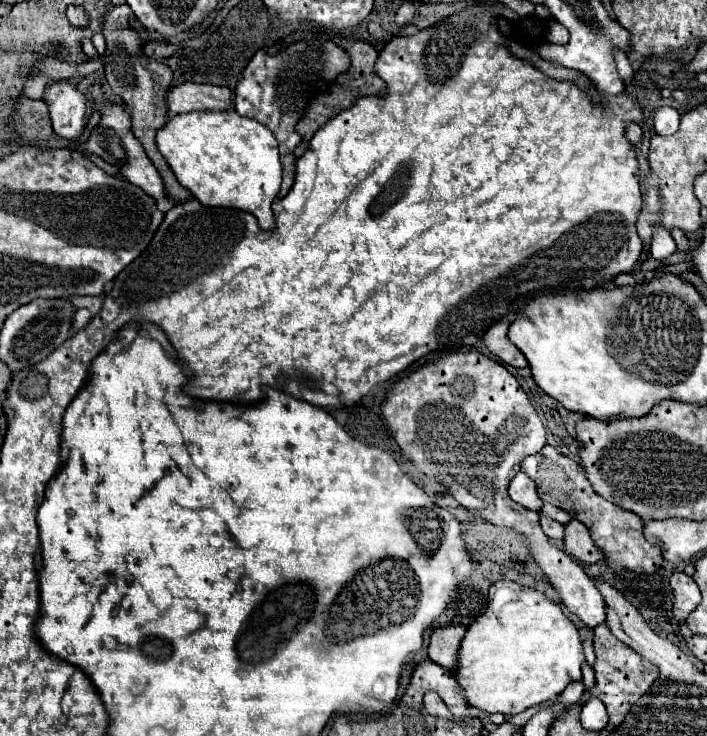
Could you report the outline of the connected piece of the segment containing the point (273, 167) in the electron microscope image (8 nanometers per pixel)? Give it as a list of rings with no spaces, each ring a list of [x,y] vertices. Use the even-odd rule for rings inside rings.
[[[190,111],[188,115],[176,115],[174,119],[160,129],[156,137],[158,151],[168,161],[170,169],[174,171],[176,179],[182,187],[186,187],[202,205],[206,207],[232,207],[252,213],[258,219],[260,229],[270,231],[276,223],[274,213],[270,209],[272,201],[276,199],[282,183],[282,163],[278,155],[278,141],[272,131],[260,125],[254,119],[244,119],[236,111],[224,113],[208,113],[208,111]]]

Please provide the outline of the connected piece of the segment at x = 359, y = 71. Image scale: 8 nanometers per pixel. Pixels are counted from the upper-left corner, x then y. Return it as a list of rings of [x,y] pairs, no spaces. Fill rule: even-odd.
[[[336,37],[336,41],[340,41],[340,45],[344,45],[344,49],[348,51],[350,59],[352,59],[352,67],[348,69],[348,73],[340,75],[338,81],[336,81],[336,87],[324,95],[318,95],[318,99],[312,99],[314,103],[314,109],[306,111],[306,115],[302,117],[302,121],[298,121],[298,133],[302,135],[302,143],[296,147],[296,157],[302,157],[304,151],[308,149],[308,143],[310,139],[314,137],[314,133],[330,119],[334,117],[336,113],[340,113],[342,109],[348,109],[350,105],[354,105],[360,97],[384,97],[384,93],[388,93],[388,85],[376,75],[374,71],[374,65],[376,65],[376,59],[378,59],[378,51],[370,45],[370,43],[364,43],[364,41],[358,41],[358,39],[342,39],[342,37]],[[318,107],[318,109],[316,109]]]

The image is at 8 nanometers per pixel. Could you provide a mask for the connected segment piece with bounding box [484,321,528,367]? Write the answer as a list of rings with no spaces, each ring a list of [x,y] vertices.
[[[506,321],[504,323],[496,323],[494,329],[488,329],[488,333],[484,333],[484,343],[490,349],[490,353],[494,353],[506,365],[528,367],[528,361],[522,355],[522,351],[516,349],[514,343],[506,335],[508,327],[510,327],[510,323],[506,323]]]

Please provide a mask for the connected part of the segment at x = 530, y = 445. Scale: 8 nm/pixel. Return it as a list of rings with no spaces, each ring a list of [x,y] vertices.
[[[466,351],[466,353],[452,353],[438,361],[430,361],[412,375],[400,379],[390,391],[386,401],[382,403],[382,415],[386,417],[388,429],[392,431],[396,443],[404,451],[404,455],[426,475],[434,477],[438,483],[442,483],[450,495],[466,509],[470,509],[474,515],[500,525],[500,527],[512,527],[528,537],[528,547],[534,553],[536,563],[542,567],[542,571],[548,575],[552,587],[562,597],[562,603],[578,615],[588,627],[596,627],[606,621],[606,603],[592,579],[582,571],[582,567],[564,551],[548,543],[548,537],[540,529],[538,513],[530,511],[508,495],[508,483],[510,479],[520,471],[520,463],[524,457],[540,451],[546,445],[546,429],[542,425],[540,415],[536,413],[534,405],[530,403],[524,389],[518,385],[516,377],[506,371],[504,365],[498,361],[478,353],[478,351]]]

